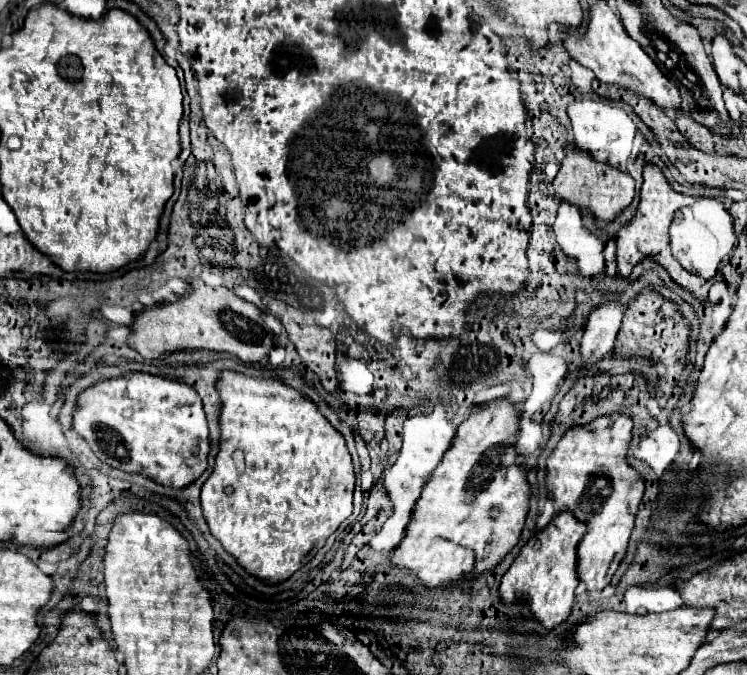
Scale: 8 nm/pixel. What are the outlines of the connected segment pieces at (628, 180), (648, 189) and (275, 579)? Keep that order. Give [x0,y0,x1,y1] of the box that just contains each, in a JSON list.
[[554,148,634,222],[616,164,712,302],[202,370,356,584]]

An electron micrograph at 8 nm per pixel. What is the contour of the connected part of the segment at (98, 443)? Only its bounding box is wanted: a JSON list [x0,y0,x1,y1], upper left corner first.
[72,372,210,488]

